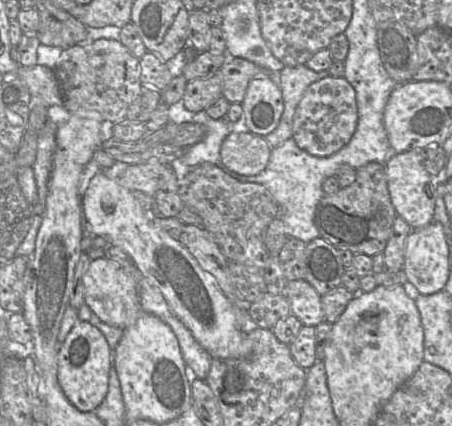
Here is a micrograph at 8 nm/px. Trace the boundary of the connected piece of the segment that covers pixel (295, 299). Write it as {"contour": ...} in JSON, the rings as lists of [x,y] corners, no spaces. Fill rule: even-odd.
{"contour":[[[306,280],[287,281],[284,295],[294,315],[305,326],[316,327],[325,321],[321,296]]]}

